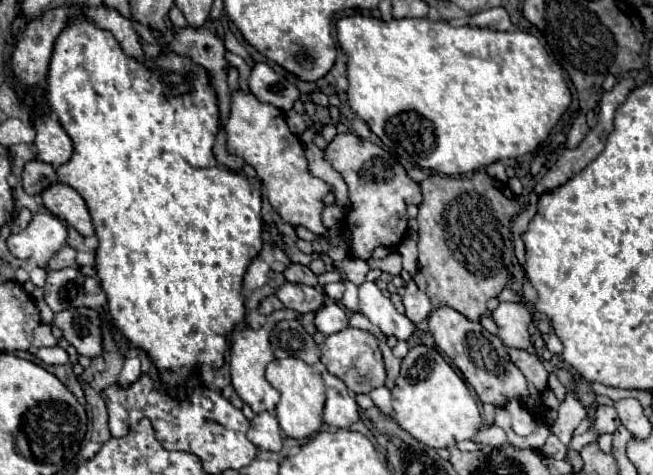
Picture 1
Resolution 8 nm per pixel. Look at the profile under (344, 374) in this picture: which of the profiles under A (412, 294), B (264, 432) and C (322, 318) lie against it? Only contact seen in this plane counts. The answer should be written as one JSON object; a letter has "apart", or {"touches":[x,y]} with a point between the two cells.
{"A":"apart","B":"apart","C":{"touches":[337,331]}}

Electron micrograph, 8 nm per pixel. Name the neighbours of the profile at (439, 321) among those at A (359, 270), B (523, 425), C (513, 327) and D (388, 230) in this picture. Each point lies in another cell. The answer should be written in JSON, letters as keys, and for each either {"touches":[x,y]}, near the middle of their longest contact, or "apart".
{"A":"apart","B":{"touches":[522,405]},"C":{"touches":[502,342]},"D":"apart"}

